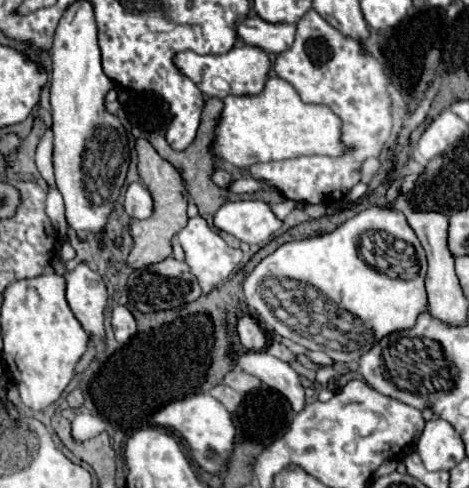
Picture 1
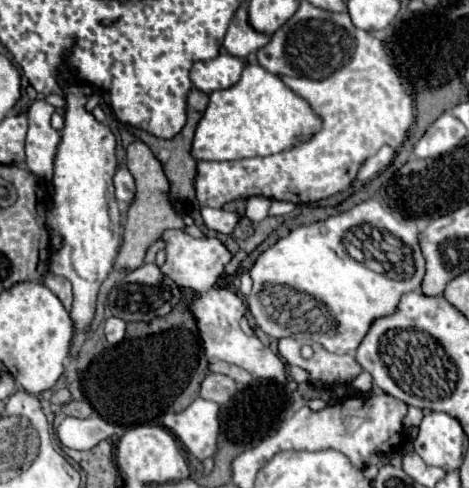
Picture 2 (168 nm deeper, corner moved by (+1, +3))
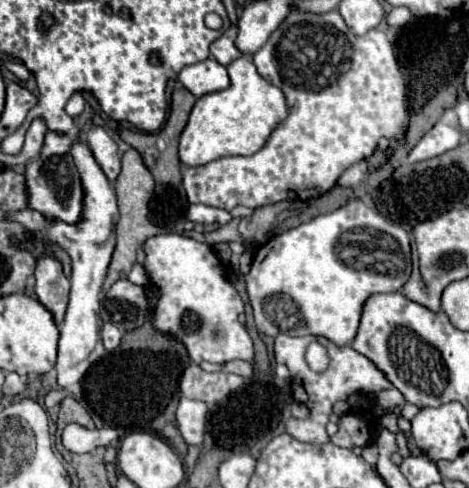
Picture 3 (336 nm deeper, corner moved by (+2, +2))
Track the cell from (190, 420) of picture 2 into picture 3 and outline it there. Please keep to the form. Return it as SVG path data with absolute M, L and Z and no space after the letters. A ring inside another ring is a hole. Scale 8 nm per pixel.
M179 392L179 408L177 408L177 428L187 444L201 446L205 438L205 424L207 424L207 404L181 396Z

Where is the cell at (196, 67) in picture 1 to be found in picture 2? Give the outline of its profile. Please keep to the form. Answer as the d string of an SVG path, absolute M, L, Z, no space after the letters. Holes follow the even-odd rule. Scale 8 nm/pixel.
M220 53L210 61L198 61L190 69L190 81L196 89L204 93L212 93L218 89L232 87L244 69L246 61L232 57L228 53Z

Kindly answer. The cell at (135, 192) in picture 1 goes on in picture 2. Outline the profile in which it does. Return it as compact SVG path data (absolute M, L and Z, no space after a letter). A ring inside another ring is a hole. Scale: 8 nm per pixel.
M118 165L114 175L114 197L124 203L130 203L134 197L134 177L124 165Z

